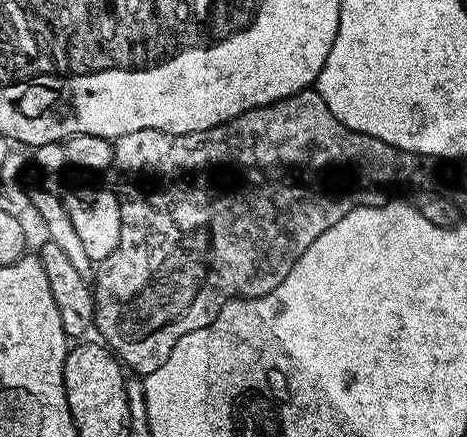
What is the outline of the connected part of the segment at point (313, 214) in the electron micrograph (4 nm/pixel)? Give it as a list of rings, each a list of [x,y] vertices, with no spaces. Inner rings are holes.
[[[375,186],[372,187],[364,187],[360,192],[344,191],[341,195],[323,195],[320,191],[307,191],[304,187],[276,187],[269,193],[268,196],[260,195],[257,199],[255,193],[252,191],[219,191],[216,187],[188,187],[185,191],[175,191],[172,187],[164,187],[161,191],[140,191],[137,195],[130,196],[128,200],[125,198],[120,205],[120,232],[118,233],[118,245],[114,249],[114,253],[110,253],[110,257],[103,259],[94,271],[94,276],[96,275],[96,285],[94,281],[94,300],[96,303],[96,318],[94,320],[94,327],[97,332],[100,330],[101,336],[99,335],[99,338],[102,340],[104,346],[120,360],[121,364],[123,364],[129,372],[135,373],[140,377],[154,373],[154,369],[158,369],[158,365],[162,365],[162,361],[166,361],[166,357],[170,357],[170,353],[174,349],[174,345],[178,345],[178,341],[182,337],[186,337],[186,333],[194,333],[194,329],[202,329],[206,325],[210,325],[214,321],[214,317],[217,313],[219,313],[221,309],[223,309],[224,306],[232,299],[257,299],[260,295],[265,295],[266,293],[273,291],[276,286],[280,284],[286,276],[288,276],[290,269],[296,264],[297,257],[299,257],[299,255],[301,255],[302,252],[305,251],[305,249],[308,248],[308,246],[312,244],[317,237],[324,233],[326,229],[330,229],[330,225],[334,225],[346,213],[350,213],[356,207],[377,207],[378,205],[385,203],[386,195],[383,195],[380,191],[375,191],[375,189],[380,190]]]

